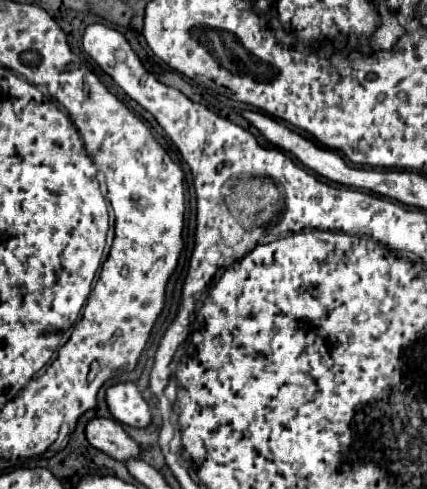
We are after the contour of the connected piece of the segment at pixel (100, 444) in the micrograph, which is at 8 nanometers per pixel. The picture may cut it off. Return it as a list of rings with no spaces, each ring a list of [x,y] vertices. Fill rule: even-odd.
[[[91,418],[85,426],[85,438],[91,446],[121,462],[133,456],[139,458],[141,452],[141,448],[125,434],[123,426],[113,418]]]

